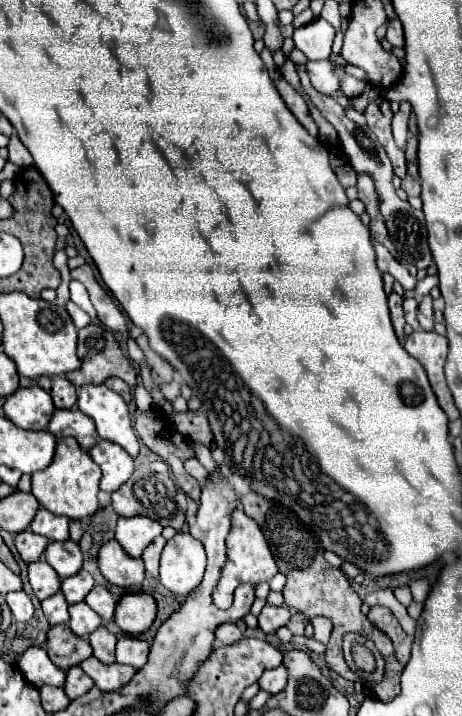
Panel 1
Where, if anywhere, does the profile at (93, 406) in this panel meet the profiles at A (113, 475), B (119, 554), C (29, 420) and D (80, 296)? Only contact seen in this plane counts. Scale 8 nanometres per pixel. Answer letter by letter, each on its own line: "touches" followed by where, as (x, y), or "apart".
A: touches (117, 444)
B: apart
C: apart
D: apart

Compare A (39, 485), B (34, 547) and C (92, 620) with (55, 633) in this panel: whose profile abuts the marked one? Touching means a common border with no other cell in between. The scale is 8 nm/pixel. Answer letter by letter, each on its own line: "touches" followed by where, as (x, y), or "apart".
A: apart
B: apart
C: touches (75, 633)

